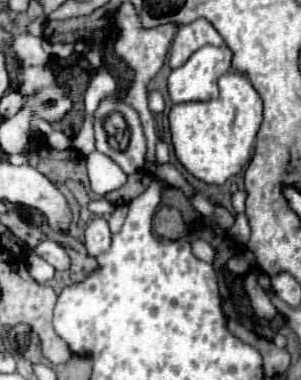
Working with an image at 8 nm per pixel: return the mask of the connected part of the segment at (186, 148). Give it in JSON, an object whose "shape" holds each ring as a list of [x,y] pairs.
{"shape":[[[222,74],[218,88],[218,98],[176,104],[168,114],[176,158],[192,176],[208,184],[224,184],[250,162],[254,138],[262,122],[262,100],[244,74]]]}

